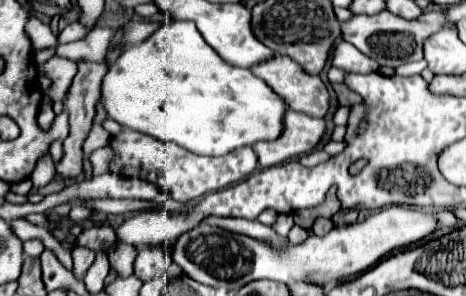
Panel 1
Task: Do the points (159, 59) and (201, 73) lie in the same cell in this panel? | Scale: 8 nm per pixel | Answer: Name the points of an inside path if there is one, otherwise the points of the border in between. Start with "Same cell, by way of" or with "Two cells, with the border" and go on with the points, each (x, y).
Same cell, by way of (180, 67)

